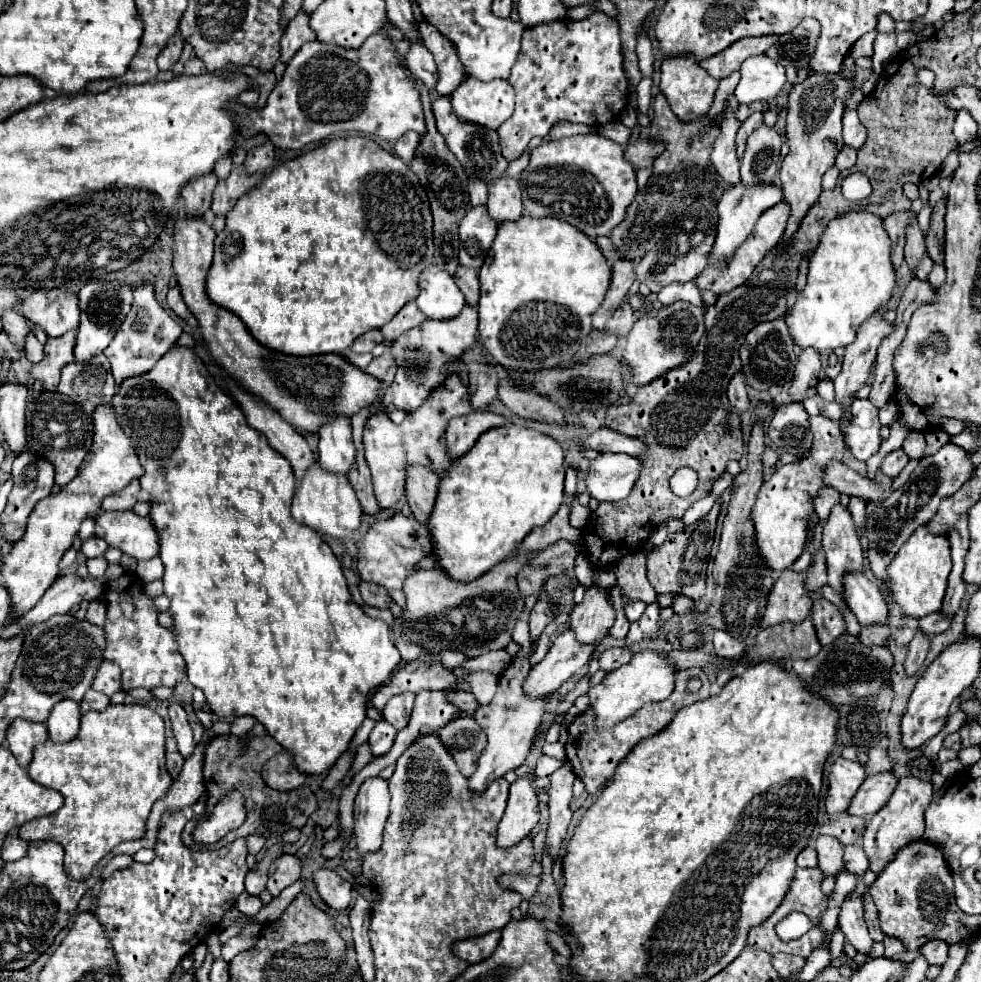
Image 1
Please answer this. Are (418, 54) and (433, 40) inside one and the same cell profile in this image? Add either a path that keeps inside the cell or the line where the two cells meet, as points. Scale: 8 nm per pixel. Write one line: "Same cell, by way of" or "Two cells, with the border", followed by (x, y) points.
Two cells, with the border (421, 40), (423, 44), (428, 48), (428, 50), (430, 50), (435, 60), (438, 73), (435, 87), (436, 95)

